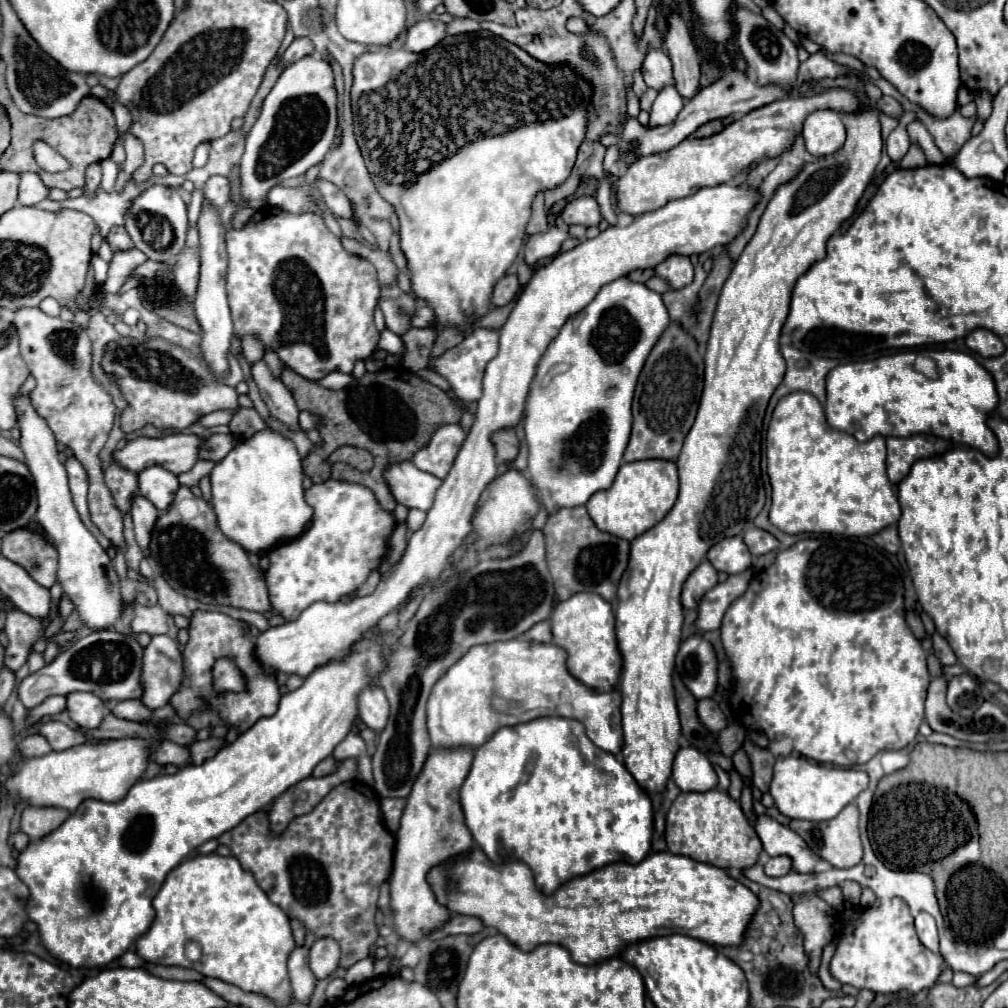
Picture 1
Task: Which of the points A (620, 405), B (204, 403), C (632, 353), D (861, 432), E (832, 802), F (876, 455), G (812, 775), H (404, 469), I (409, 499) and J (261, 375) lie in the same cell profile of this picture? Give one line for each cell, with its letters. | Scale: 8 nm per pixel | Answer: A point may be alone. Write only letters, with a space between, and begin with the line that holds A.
A C
B
D
E G
F
H I
J

